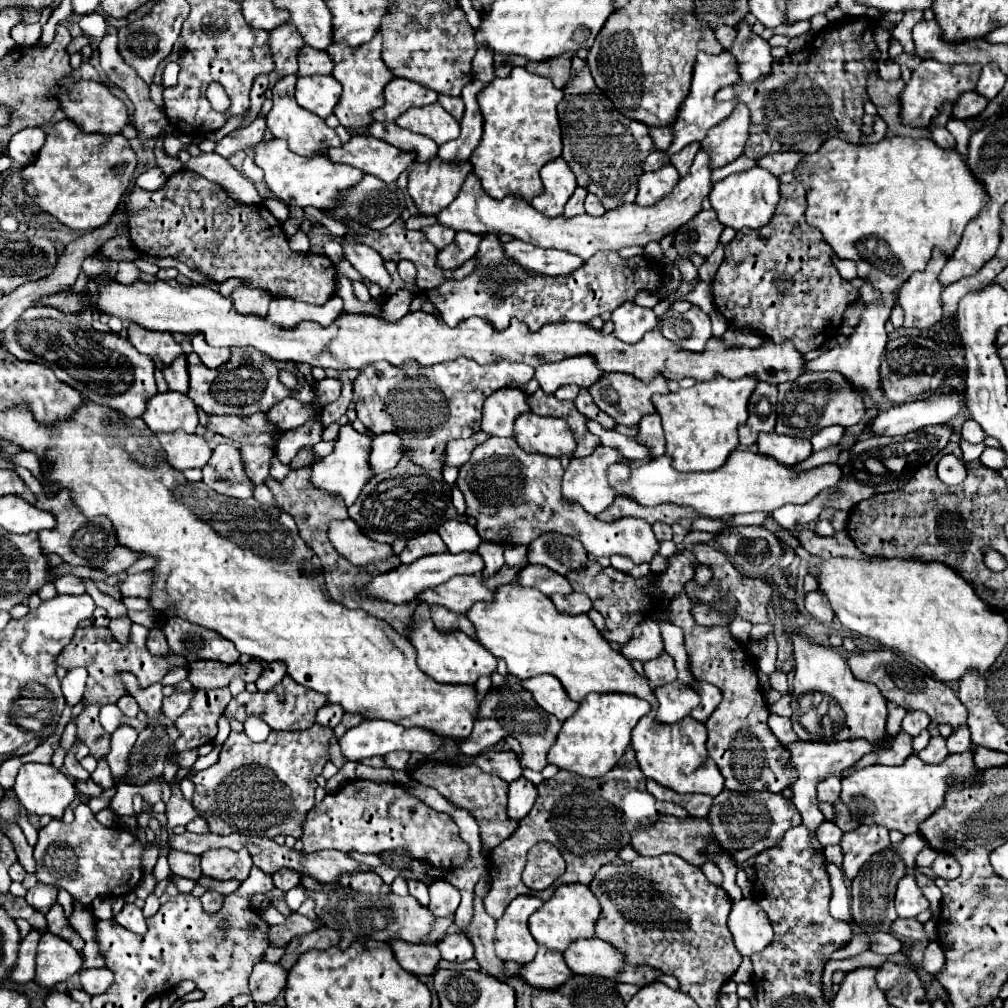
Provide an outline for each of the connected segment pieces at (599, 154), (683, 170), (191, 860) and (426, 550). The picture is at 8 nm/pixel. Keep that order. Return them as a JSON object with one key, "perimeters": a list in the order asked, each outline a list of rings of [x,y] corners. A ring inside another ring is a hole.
{"perimeters":[[[[578,55],[572,57],[572,75],[564,87],[564,95],[564,103],[558,105],[564,143],[562,159],[576,175],[578,185],[588,187],[588,191],[594,193],[606,209],[632,203],[636,199],[638,177],[644,173],[642,163],[654,147],[646,125],[628,119],[612,107],[606,97],[602,97],[602,91],[596,87],[586,61]],[[634,145],[638,145],[638,151]]],[[[690,143],[690,145],[684,147],[680,153],[676,153],[676,155],[670,157],[670,163],[678,169],[680,177],[684,177],[684,175],[688,173],[688,169],[690,169],[690,165],[692,165],[698,149],[700,149],[700,143]]],[[[170,851],[168,861],[170,861],[172,873],[178,877],[186,877],[186,879],[194,879],[194,881],[198,881],[202,877],[198,855],[184,853],[184,851]]],[[[428,531],[424,535],[416,535],[416,537],[408,539],[404,551],[400,553],[400,561],[404,565],[410,565],[424,555],[434,555],[434,553],[444,553],[444,551],[446,551],[446,547],[444,547],[444,541],[440,539],[440,535],[434,531]]]]}

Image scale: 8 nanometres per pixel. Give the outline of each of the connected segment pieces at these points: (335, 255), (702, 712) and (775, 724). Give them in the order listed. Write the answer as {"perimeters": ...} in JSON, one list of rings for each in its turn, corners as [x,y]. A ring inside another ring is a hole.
{"perimeters":[[[[328,241],[328,243],[324,245],[324,255],[328,255],[334,263],[342,261],[342,259],[344,259],[344,255],[342,255],[342,245],[340,245],[338,241]]],[[[696,681],[692,687],[694,687],[694,689],[698,691],[698,695],[700,695],[700,705],[698,705],[690,715],[692,715],[696,721],[706,721],[708,715],[712,715],[712,711],[720,705],[722,693],[720,693],[718,687],[714,687],[714,685],[710,685],[710,683],[700,683],[700,681]]],[[[770,715],[768,725],[772,729],[772,733],[782,741],[782,743],[792,743],[798,741],[798,735],[792,731],[792,723],[788,717],[780,717],[780,715]]]]}

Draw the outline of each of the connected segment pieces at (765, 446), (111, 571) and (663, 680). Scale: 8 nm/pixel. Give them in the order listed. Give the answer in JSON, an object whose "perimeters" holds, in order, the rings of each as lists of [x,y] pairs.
{"perimeters":[[[[762,433],[758,437],[758,453],[774,457],[778,463],[798,465],[810,457],[812,445],[808,439],[798,439],[778,433]]],[[[118,545],[114,551],[108,553],[108,559],[104,561],[102,571],[104,571],[106,575],[120,575],[120,573],[124,573],[136,559],[140,559],[140,555],[136,555],[134,551],[124,549],[124,547]]],[[[668,653],[658,655],[658,657],[652,659],[652,661],[646,661],[646,663],[644,663],[644,671],[646,671],[646,675],[648,675],[648,681],[650,681],[654,687],[672,683],[672,681],[676,679],[674,659],[672,659]]]]}

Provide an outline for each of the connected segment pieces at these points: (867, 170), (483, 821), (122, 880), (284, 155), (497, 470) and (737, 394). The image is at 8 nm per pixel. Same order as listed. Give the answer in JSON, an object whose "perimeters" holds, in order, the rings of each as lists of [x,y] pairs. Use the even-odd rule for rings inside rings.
{"perimeters":[[[[884,137],[880,143],[870,145],[852,145],[842,139],[828,139],[816,153],[804,155],[794,175],[806,187],[808,223],[822,231],[838,259],[854,261],[858,267],[858,277],[872,283],[874,289],[880,291],[880,297],[864,307],[860,323],[846,343],[840,345],[840,349],[830,349],[818,359],[808,361],[804,365],[804,373],[838,371],[852,385],[856,385],[866,399],[872,399],[876,407],[884,407],[886,395],[880,389],[878,369],[888,341],[884,327],[896,303],[896,293],[912,273],[924,271],[934,249],[940,249],[946,257],[952,257],[964,227],[978,215],[978,209],[988,203],[988,193],[984,187],[980,187],[980,183],[976,183],[976,179],[972,179],[972,173],[964,167],[964,159],[956,149],[942,149],[932,139],[912,137]]],[[[426,757],[426,759],[422,759],[422,763],[416,763],[408,771],[408,777],[412,781],[418,781],[422,785],[428,785],[428,787],[436,789],[454,807],[460,807],[460,809],[466,809],[468,813],[472,813],[474,819],[480,825],[482,845],[488,847],[488,851],[492,851],[494,847],[498,847],[498,843],[502,843],[504,839],[508,839],[518,829],[518,823],[512,823],[512,819],[506,817],[508,783],[504,783],[504,779],[500,779],[498,775],[488,775],[488,773],[480,771],[476,765],[452,767],[446,761],[436,761],[436,759],[428,759]]],[[[80,803],[74,809],[76,819],[68,825],[64,821],[50,821],[40,829],[38,843],[34,847],[36,877],[40,883],[66,889],[78,903],[90,905],[96,897],[112,897],[130,893],[142,879],[140,853],[142,843],[136,835],[124,829],[108,829],[100,825],[94,813]],[[68,835],[68,845],[62,839]]],[[[270,139],[270,141],[260,141],[254,147],[254,161],[256,165],[266,173],[266,183],[268,187],[284,199],[284,203],[294,205],[294,207],[320,207],[328,209],[334,207],[336,195],[340,191],[346,191],[360,183],[364,173],[360,169],[354,169],[350,165],[342,163],[330,163],[328,157],[324,155],[314,155],[314,157],[300,157],[288,149],[284,139]]],[[[490,437],[474,449],[468,463],[460,467],[458,487],[464,493],[466,515],[476,519],[478,535],[484,541],[504,545],[528,545],[544,531],[560,531],[562,535],[576,535],[596,557],[624,555],[634,563],[650,563],[660,545],[652,533],[652,525],[644,519],[618,519],[612,523],[598,521],[578,505],[562,499],[560,483],[564,469],[560,459],[548,455],[532,455],[518,447],[512,437]]],[[[716,375],[690,389],[652,397],[664,425],[666,455],[672,457],[672,467],[676,471],[716,471],[724,465],[728,455],[738,447],[738,427],[748,419],[746,407],[756,383],[756,377],[730,381]]]]}

